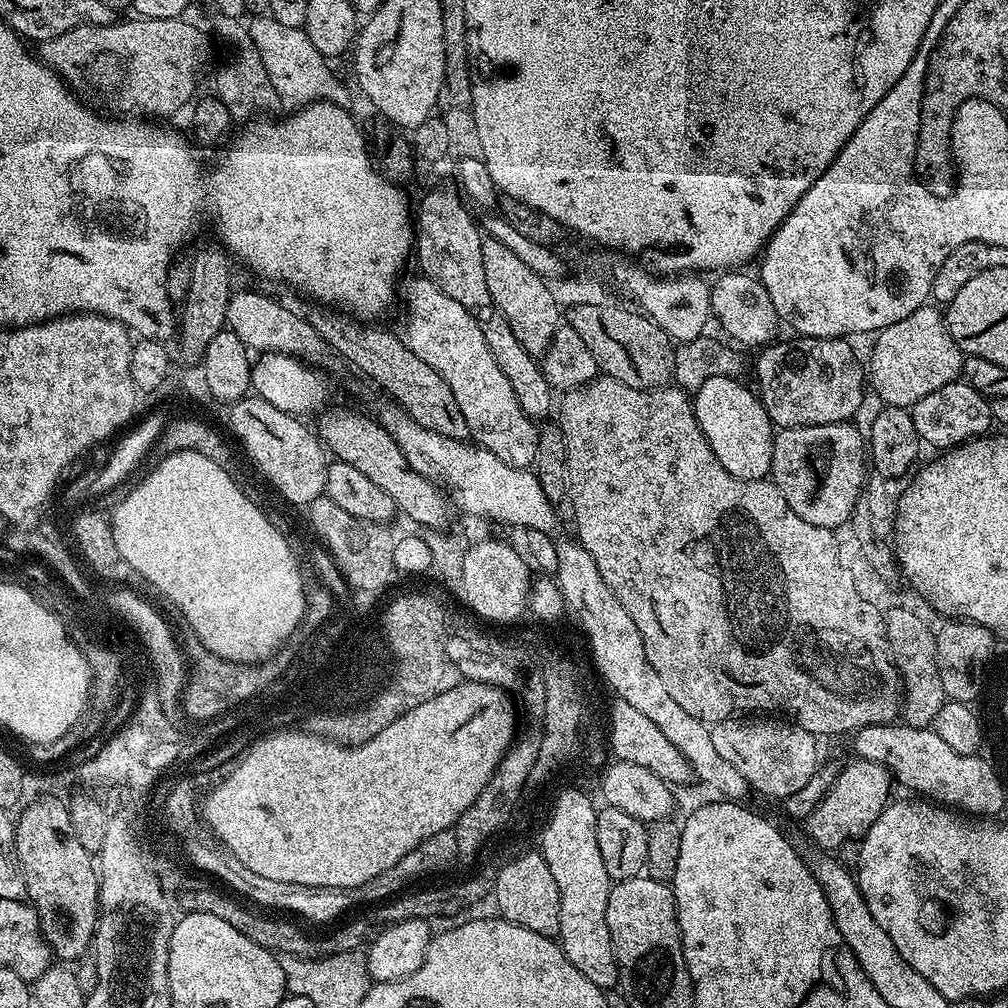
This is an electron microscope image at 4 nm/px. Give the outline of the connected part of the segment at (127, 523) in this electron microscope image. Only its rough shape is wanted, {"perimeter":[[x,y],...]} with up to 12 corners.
{"perimeter":[[176,452],[111,511],[120,552],[213,657],[301,608],[228,468]]}

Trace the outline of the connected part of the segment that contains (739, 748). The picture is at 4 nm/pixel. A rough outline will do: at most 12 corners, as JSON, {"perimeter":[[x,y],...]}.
{"perimeter":[[784,718],[711,725],[753,793],[783,798],[818,767],[817,737]]}

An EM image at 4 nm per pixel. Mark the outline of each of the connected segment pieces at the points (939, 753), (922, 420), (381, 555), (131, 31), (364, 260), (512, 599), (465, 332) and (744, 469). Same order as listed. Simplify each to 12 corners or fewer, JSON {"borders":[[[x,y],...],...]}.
{"borders":[[[871,724],[855,755],[940,806],[1005,811],[981,755],[950,750],[931,727]],[[967,382],[912,405],[914,430],[935,450],[993,427],[992,405]],[[325,495],[306,512],[350,584],[393,583],[391,527],[354,518]],[[188,18],[87,24],[39,45],[81,101],[124,118],[193,99]],[[356,117],[260,118],[216,160],[219,243],[372,322],[414,216]],[[504,540],[469,543],[463,603],[496,626],[528,612],[534,572]],[[422,274],[405,346],[446,378],[479,447],[531,469],[537,425],[479,322]],[[731,374],[703,378],[692,409],[734,478],[772,471],[774,425]]]}

